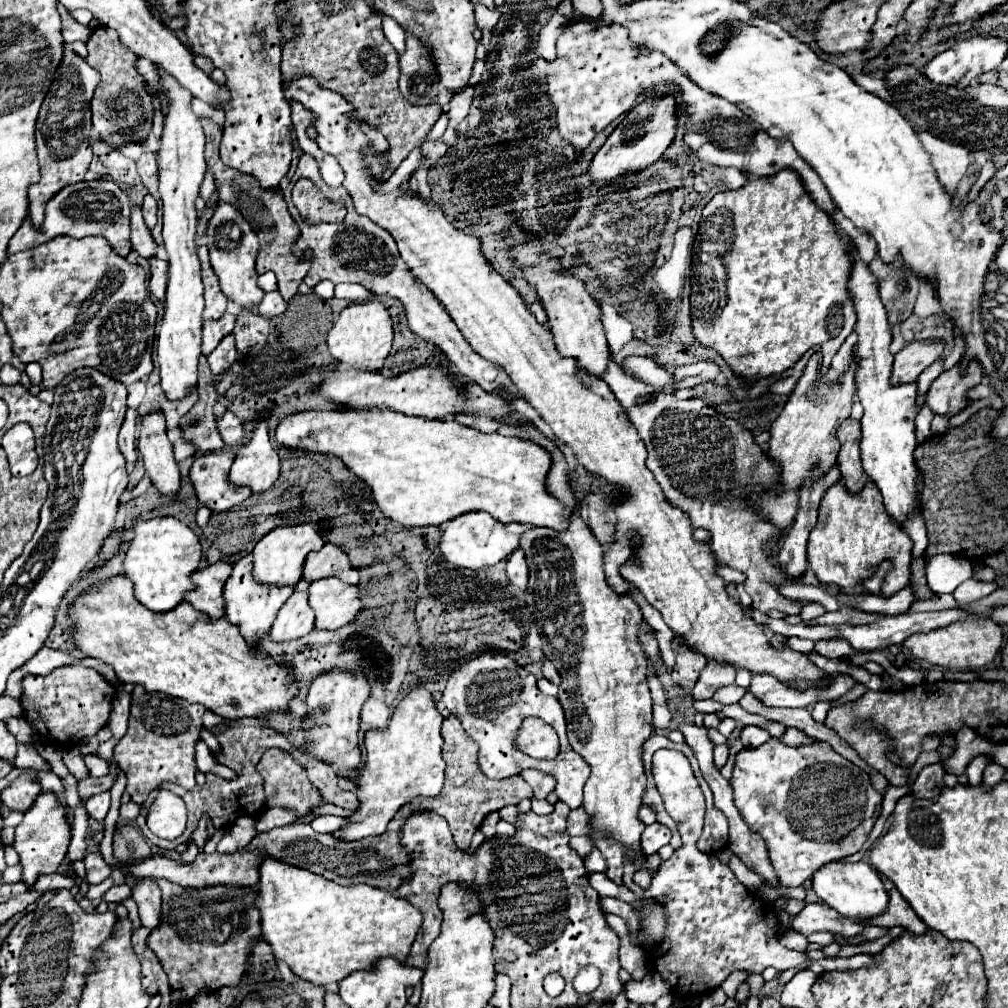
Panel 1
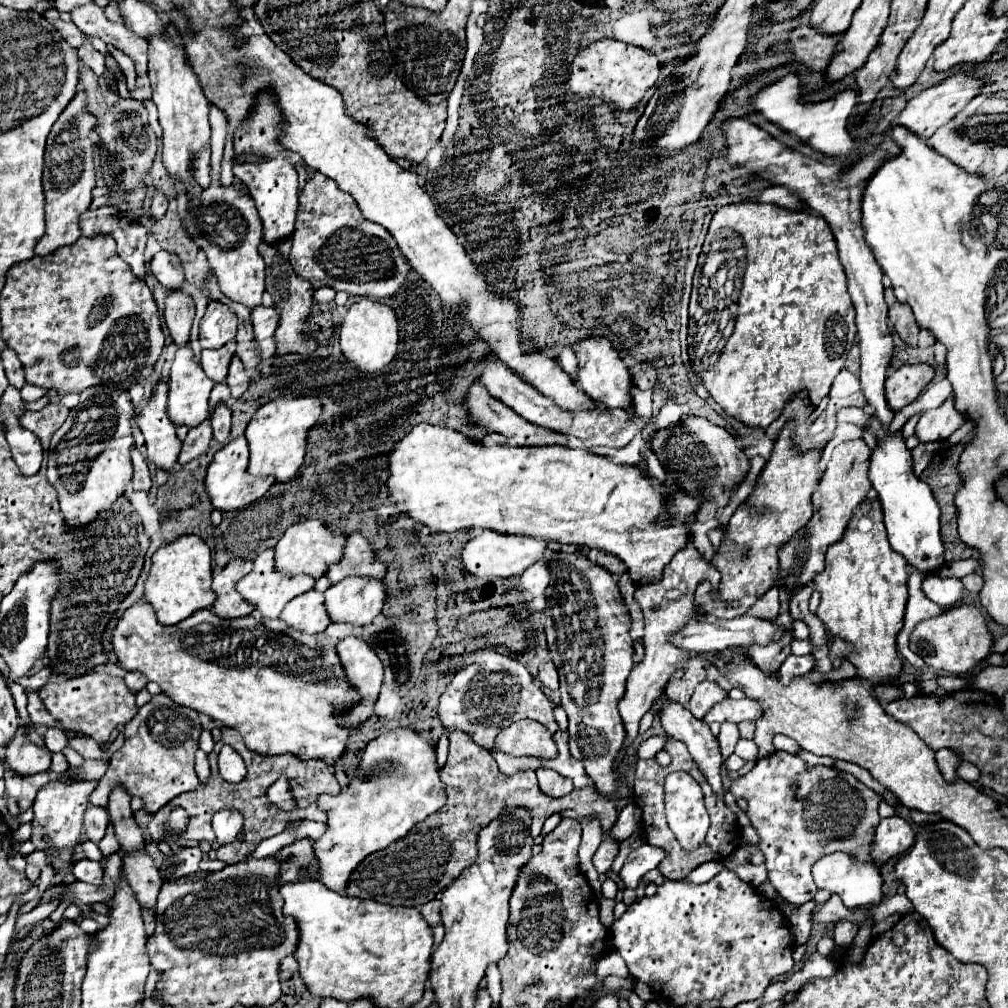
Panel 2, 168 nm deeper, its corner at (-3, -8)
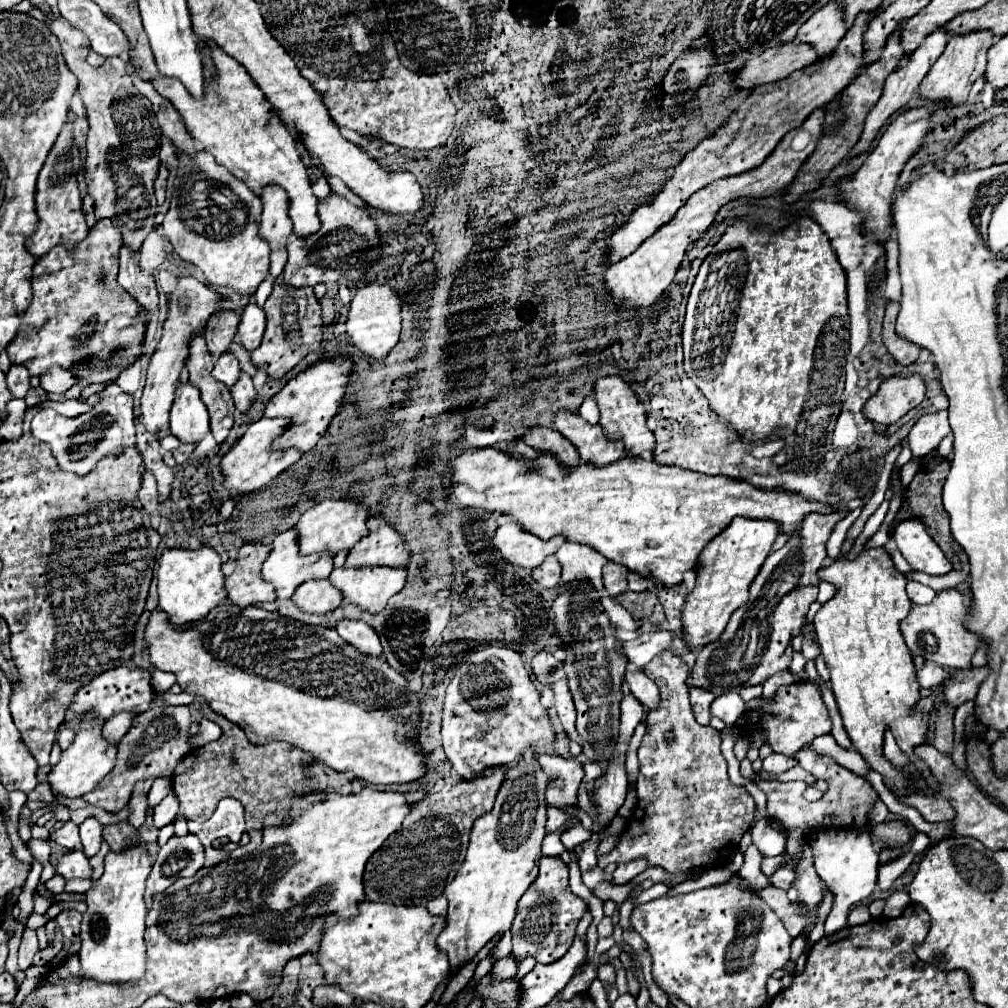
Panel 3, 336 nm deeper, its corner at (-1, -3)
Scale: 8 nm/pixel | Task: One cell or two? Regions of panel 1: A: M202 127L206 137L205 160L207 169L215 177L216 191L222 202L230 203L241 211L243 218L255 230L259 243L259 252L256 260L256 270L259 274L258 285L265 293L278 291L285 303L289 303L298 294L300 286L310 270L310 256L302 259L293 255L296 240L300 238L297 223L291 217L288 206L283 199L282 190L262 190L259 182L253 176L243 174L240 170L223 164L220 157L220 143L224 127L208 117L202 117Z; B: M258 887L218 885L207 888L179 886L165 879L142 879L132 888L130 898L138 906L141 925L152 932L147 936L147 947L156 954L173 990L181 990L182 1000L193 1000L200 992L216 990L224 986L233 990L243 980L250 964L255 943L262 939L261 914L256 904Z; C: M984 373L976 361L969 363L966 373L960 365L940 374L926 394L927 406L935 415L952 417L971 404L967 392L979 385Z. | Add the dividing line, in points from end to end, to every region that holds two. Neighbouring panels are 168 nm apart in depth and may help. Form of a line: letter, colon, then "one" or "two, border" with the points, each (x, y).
A: two, border (259, 275), (270, 270), (277, 280), (278, 290)
B: two, border (156, 879), (155, 883), (161, 893), (161, 910), (159, 912), (159, 921), (152, 931)
C: one

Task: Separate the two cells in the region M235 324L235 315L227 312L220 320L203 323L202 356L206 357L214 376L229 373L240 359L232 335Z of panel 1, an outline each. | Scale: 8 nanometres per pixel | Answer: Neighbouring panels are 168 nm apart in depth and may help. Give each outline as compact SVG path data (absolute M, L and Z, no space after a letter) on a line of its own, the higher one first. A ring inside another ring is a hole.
M224 313L222 319L214 322L204 322L202 329L202 356L209 357L211 352L221 343L221 340L226 339L226 336L232 335L236 317L231 313Z
M233 335L226 336L226 339L221 340L215 351L211 352L206 359L214 376L229 373L237 360L240 359L236 350L235 337Z

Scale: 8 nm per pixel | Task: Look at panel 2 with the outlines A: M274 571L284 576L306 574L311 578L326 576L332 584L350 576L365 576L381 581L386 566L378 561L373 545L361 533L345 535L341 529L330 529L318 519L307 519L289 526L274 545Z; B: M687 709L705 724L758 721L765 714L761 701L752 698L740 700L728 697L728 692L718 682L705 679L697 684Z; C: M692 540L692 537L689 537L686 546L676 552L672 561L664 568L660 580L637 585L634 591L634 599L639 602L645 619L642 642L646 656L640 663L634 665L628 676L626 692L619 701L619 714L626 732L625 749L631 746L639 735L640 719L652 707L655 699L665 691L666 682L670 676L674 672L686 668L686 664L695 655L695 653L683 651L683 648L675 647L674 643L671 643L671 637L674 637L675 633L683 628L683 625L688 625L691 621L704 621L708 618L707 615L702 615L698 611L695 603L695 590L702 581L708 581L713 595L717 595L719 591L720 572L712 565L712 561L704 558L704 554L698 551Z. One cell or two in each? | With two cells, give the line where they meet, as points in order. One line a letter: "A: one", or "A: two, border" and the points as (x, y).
A: two, border (347, 535), (344, 538), (341, 557), (323, 574)
B: two, border (727, 697), (716, 703), (702, 719)
C: one

